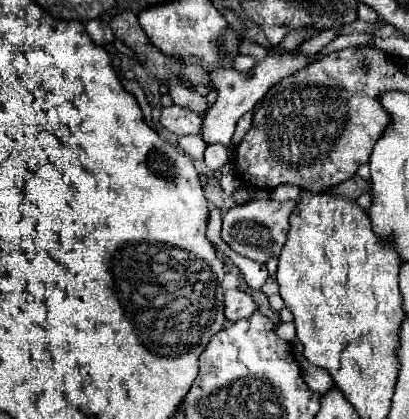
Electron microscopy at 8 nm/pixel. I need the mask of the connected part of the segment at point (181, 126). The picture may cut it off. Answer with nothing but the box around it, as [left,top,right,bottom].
[159,107,203,133]

